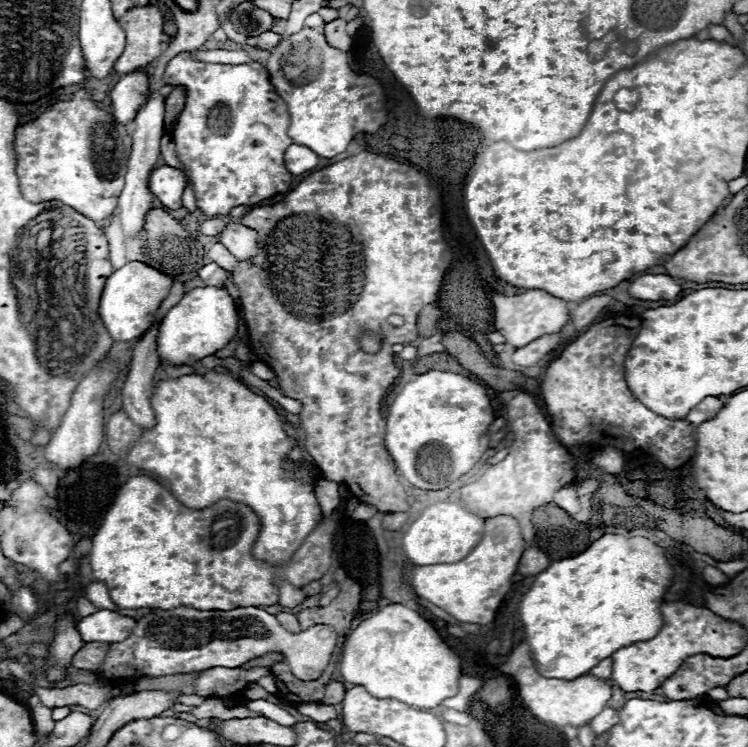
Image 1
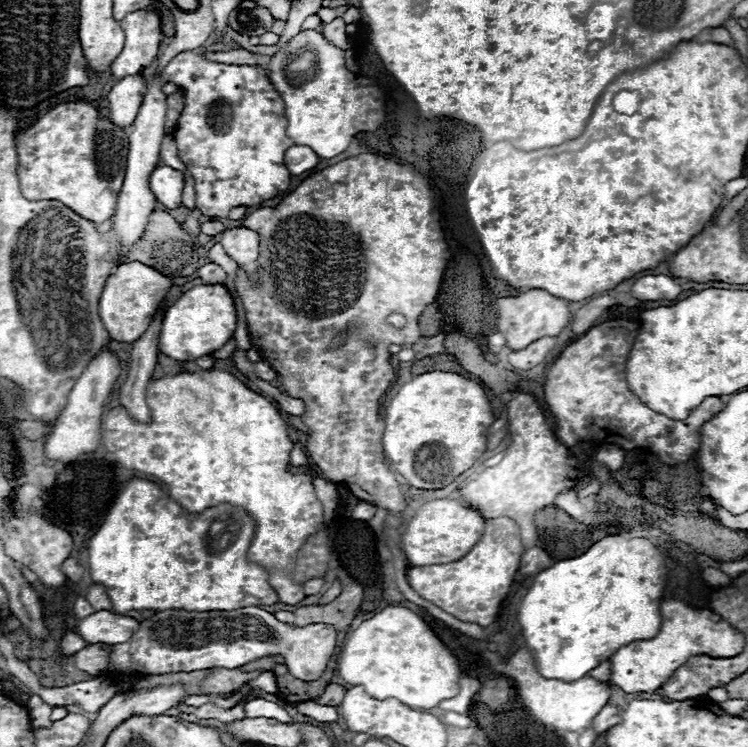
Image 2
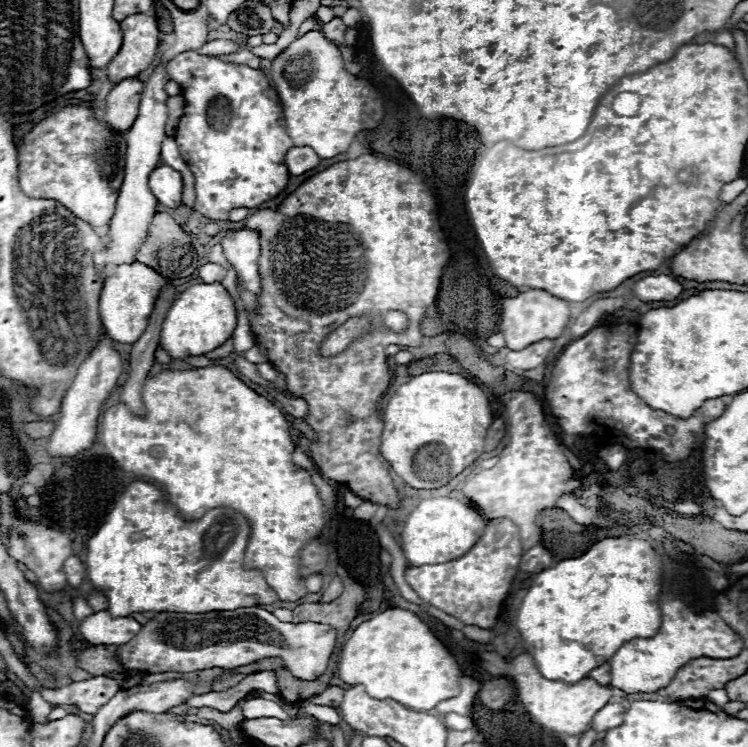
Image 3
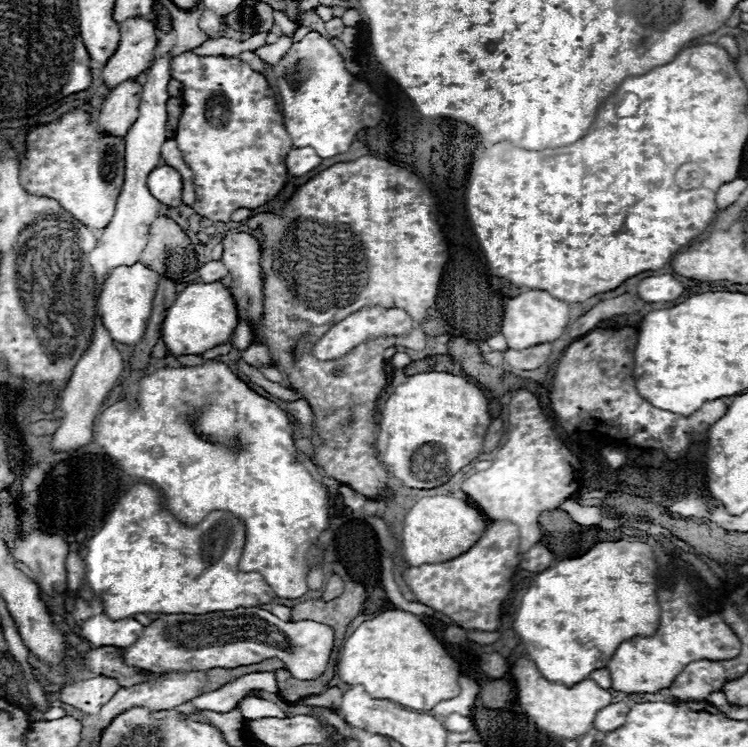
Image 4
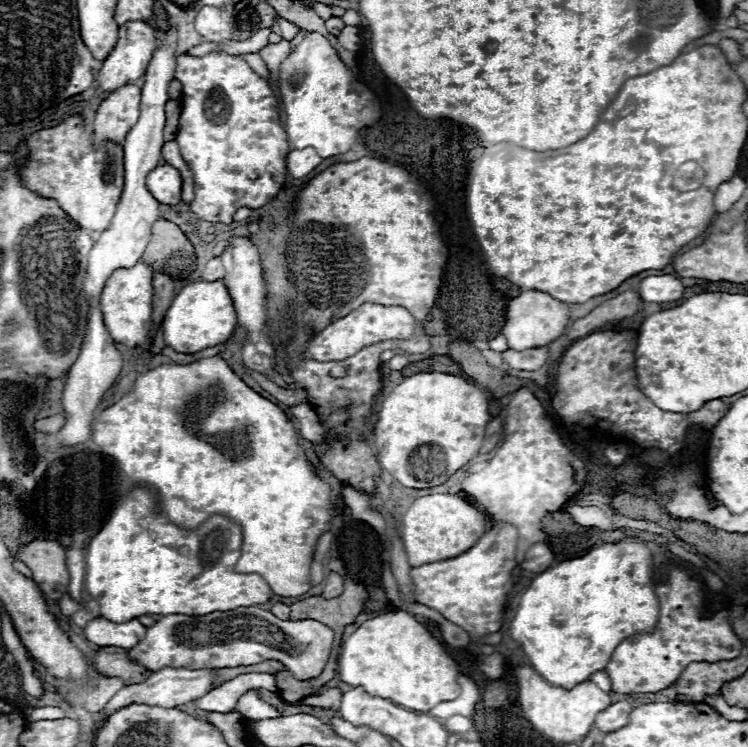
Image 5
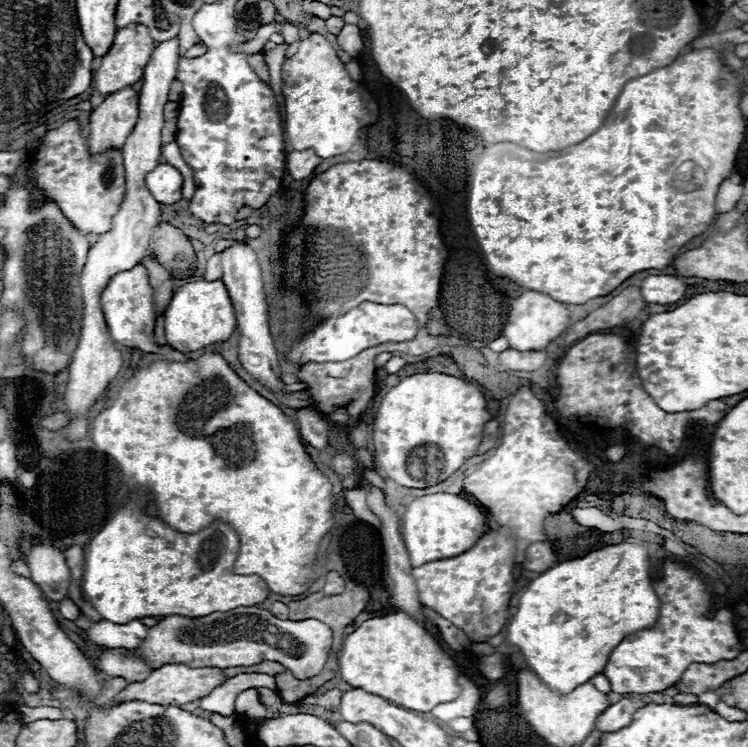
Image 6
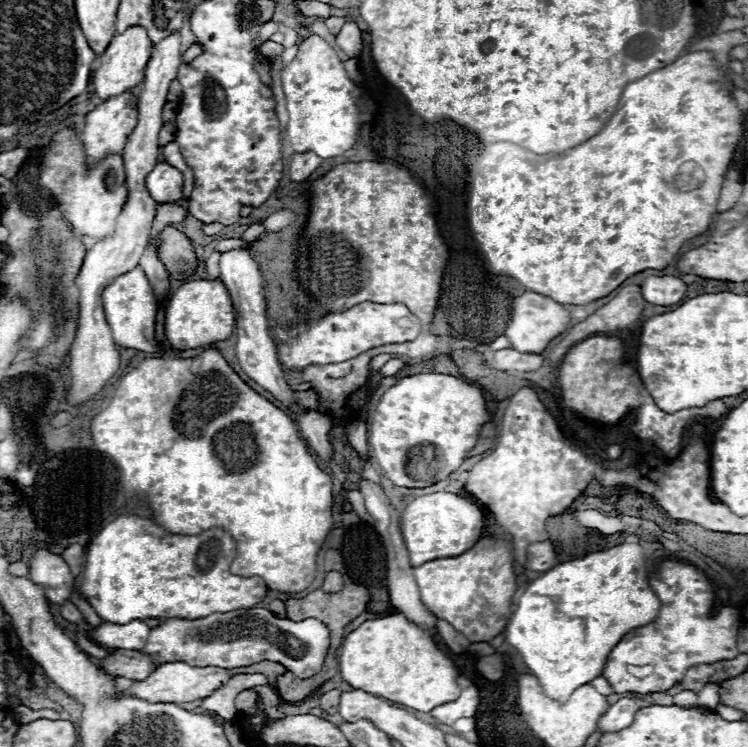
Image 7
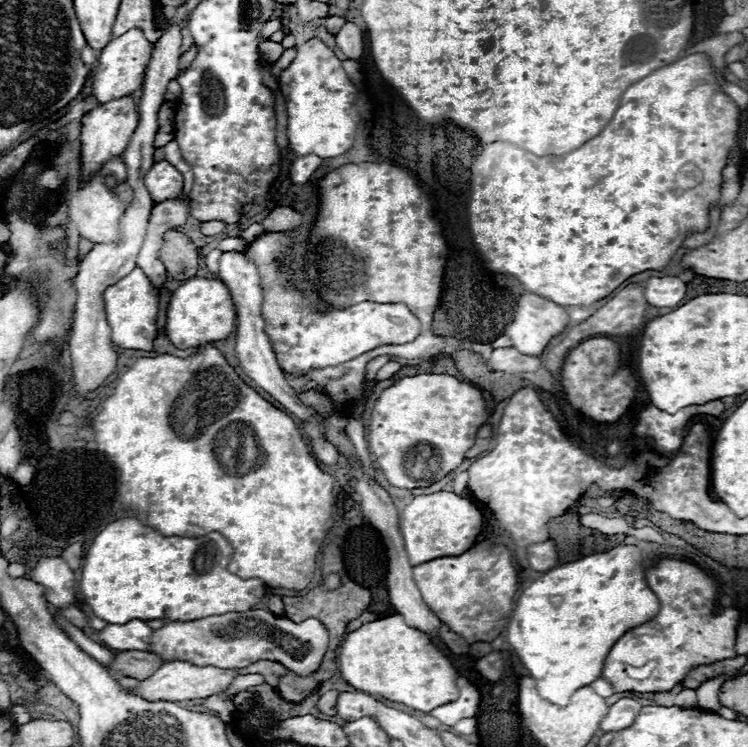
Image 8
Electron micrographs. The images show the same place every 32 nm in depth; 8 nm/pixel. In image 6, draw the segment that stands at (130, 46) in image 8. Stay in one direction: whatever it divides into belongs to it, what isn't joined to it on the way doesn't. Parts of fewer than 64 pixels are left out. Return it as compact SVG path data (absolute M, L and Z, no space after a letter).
M130 24L126 26L126 30L120 30L110 46L110 50L106 52L106 56L102 56L102 64L96 70L96 90L106 98L110 94L120 92L122 88L134 86L138 80L142 80L142 72L144 66L148 64L150 56L154 50L154 40L148 34L148 28L142 24Z

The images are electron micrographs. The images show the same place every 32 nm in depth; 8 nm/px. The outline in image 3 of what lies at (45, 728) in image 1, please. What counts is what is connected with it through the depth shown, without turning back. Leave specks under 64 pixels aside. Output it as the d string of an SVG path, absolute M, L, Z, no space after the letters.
M30 692L30 702L28 702L28 712L34 722L48 722L46 714L52 710L52 706L40 696L40 692Z

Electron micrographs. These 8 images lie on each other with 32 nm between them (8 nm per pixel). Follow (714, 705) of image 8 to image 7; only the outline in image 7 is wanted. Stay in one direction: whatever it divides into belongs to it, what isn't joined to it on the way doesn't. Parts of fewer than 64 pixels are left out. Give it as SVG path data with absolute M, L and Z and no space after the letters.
M706 684L706 686L698 692L698 704L700 704L702 708L714 710L714 708L720 704L718 688L720 688L720 684Z

